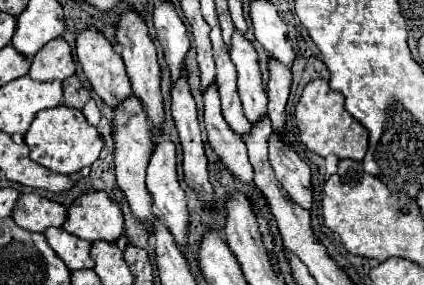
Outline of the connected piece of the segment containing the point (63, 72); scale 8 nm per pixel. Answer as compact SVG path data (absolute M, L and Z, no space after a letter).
M53 39L47 43L33 59L29 77L35 81L53 81L67 79L75 73L75 63L71 55L71 47L65 39Z

